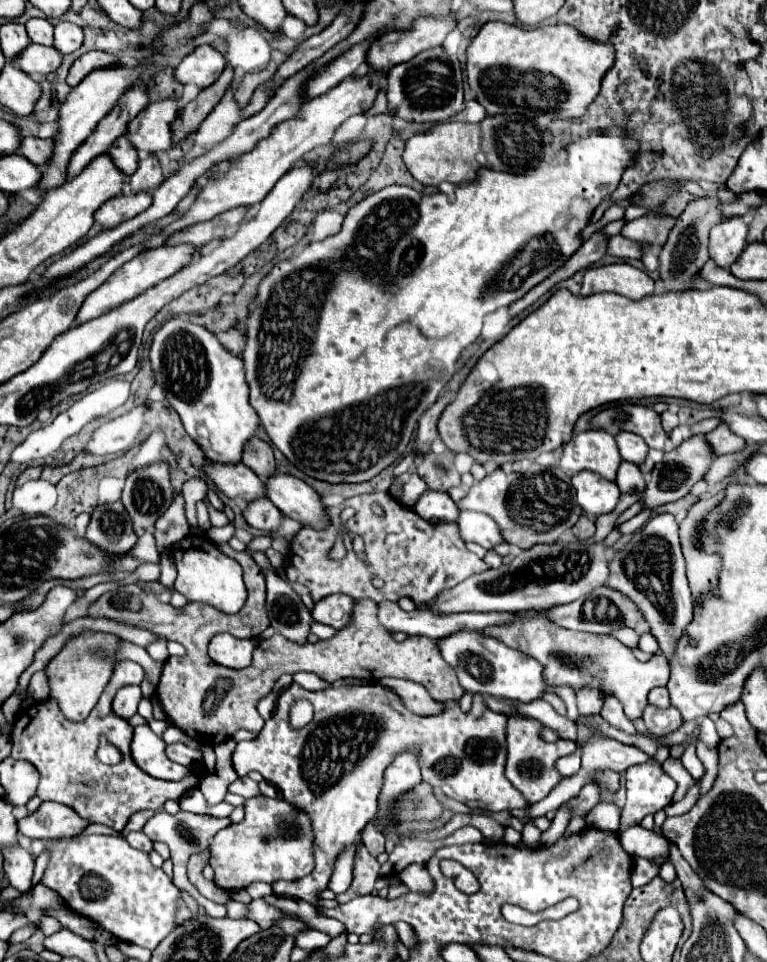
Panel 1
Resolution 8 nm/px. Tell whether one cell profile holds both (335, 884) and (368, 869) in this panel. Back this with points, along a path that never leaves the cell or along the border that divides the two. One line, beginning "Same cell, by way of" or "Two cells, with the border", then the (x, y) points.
Two cells, with the border (337, 895), (346, 892), (352, 883), (357, 843)

